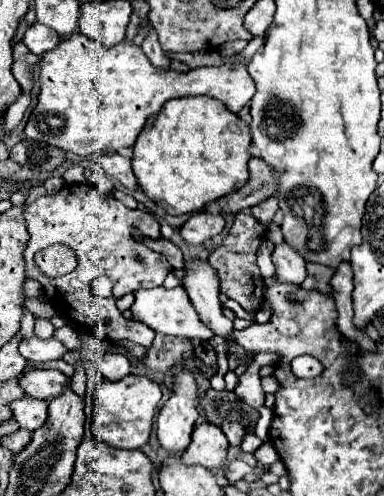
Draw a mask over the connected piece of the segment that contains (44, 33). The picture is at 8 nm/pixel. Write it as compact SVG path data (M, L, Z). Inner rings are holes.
M39 22L29 26L25 36L23 36L23 44L37 56L43 56L45 52L53 50L59 44L59 40L61 40L61 36L55 30L47 28L47 26L39 24Z

